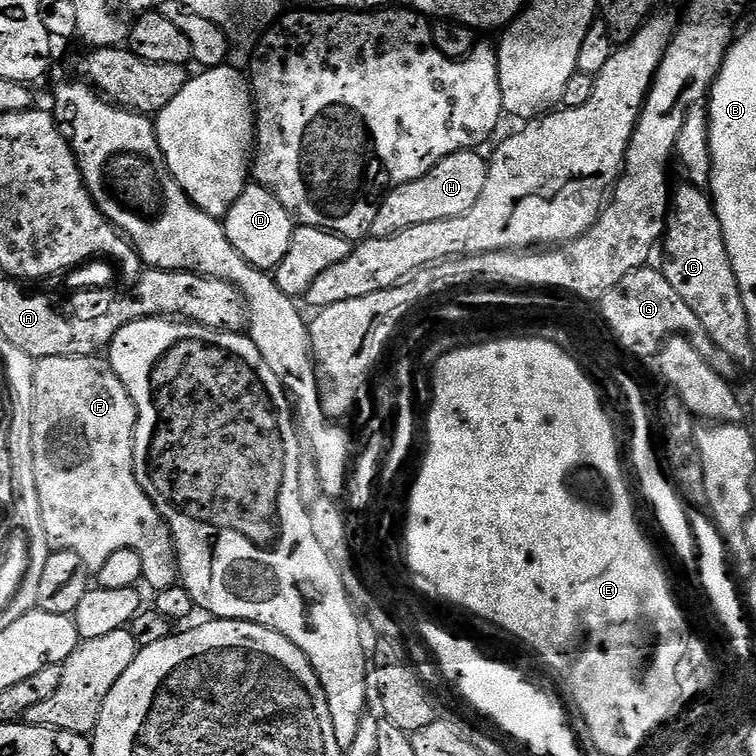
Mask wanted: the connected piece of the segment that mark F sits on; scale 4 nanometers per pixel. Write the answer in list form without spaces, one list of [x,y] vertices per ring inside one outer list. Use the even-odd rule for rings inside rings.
[[[103,355],[71,356],[70,358],[42,358],[36,361],[34,370],[34,402],[32,403],[34,418],[34,478],[38,481],[38,506],[42,506],[42,526],[46,530],[49,549],[61,552],[70,550],[82,558],[89,574],[94,574],[106,566],[110,554],[118,554],[118,550],[134,550],[138,558],[142,558],[145,573],[172,572],[178,568],[176,543],[172,537],[170,526],[162,518],[162,514],[154,506],[154,502],[142,490],[134,470],[134,434],[136,433],[136,407],[118,374],[114,374],[112,365]]]

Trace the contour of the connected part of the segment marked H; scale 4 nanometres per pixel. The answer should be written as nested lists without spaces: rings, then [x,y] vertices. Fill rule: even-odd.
[[[476,150],[455,152],[438,166],[434,166],[422,178],[414,178],[414,182],[406,182],[395,188],[378,206],[378,215],[374,217],[371,235],[378,238],[396,236],[402,230],[410,230],[410,226],[422,226],[422,222],[438,222],[442,218],[454,218],[466,214],[482,198],[482,190],[486,190],[488,177],[488,160],[480,157]]]

